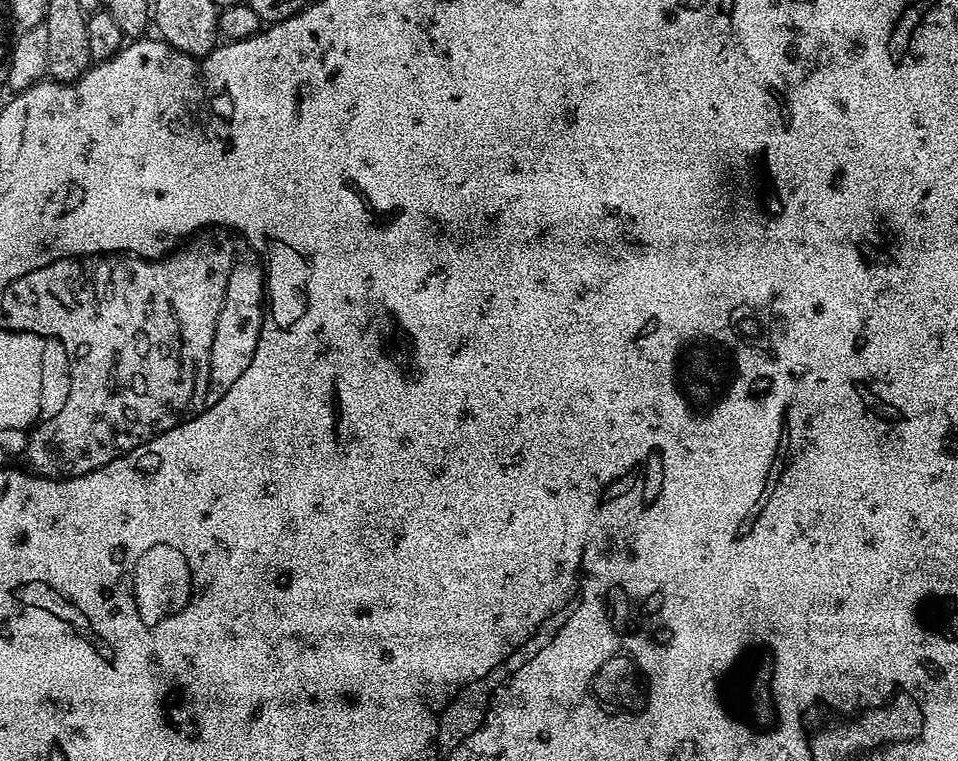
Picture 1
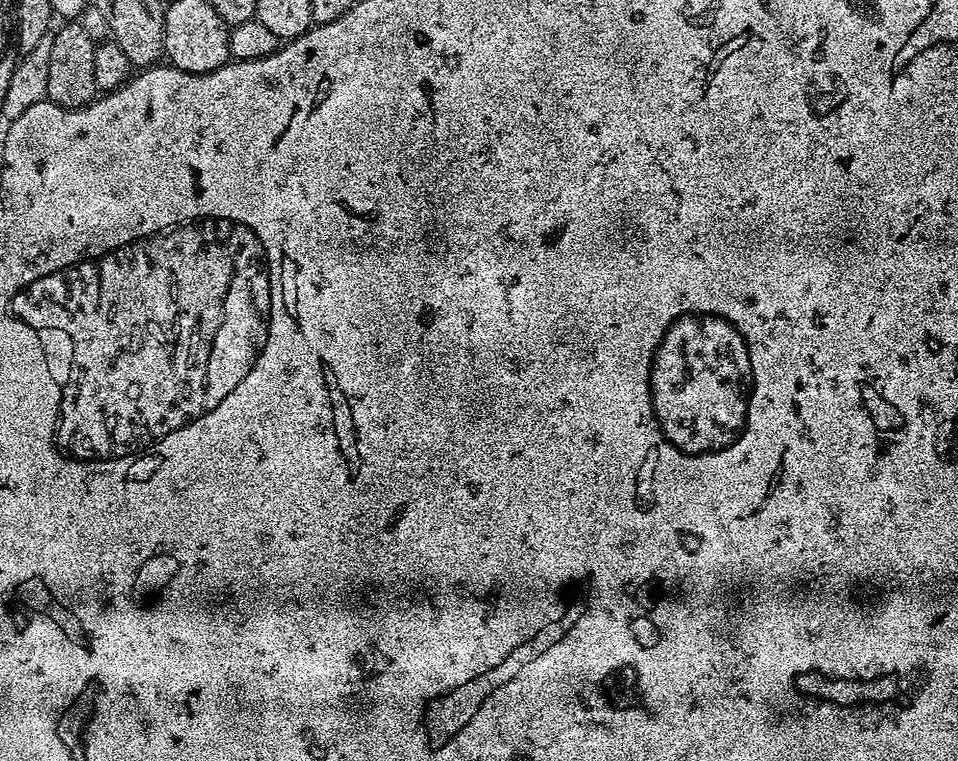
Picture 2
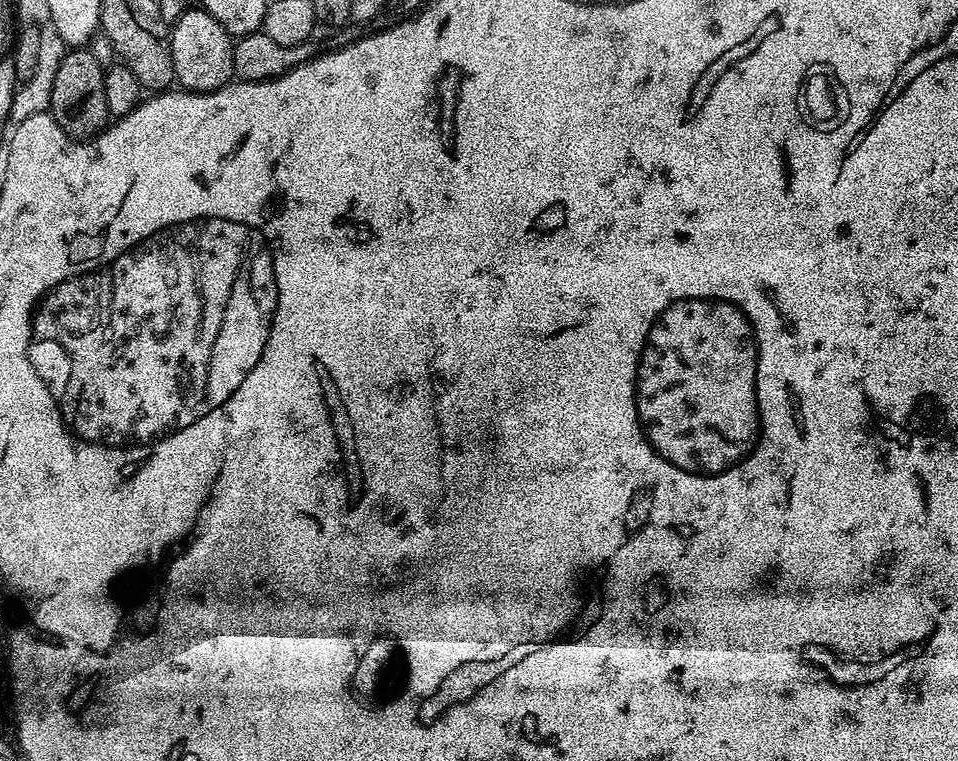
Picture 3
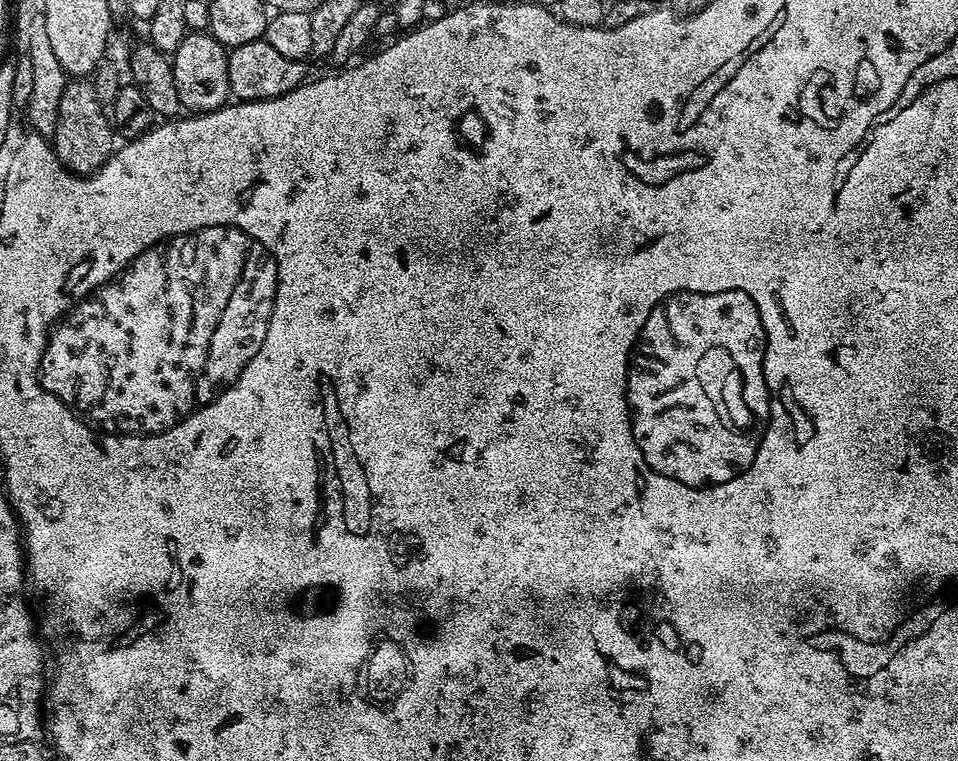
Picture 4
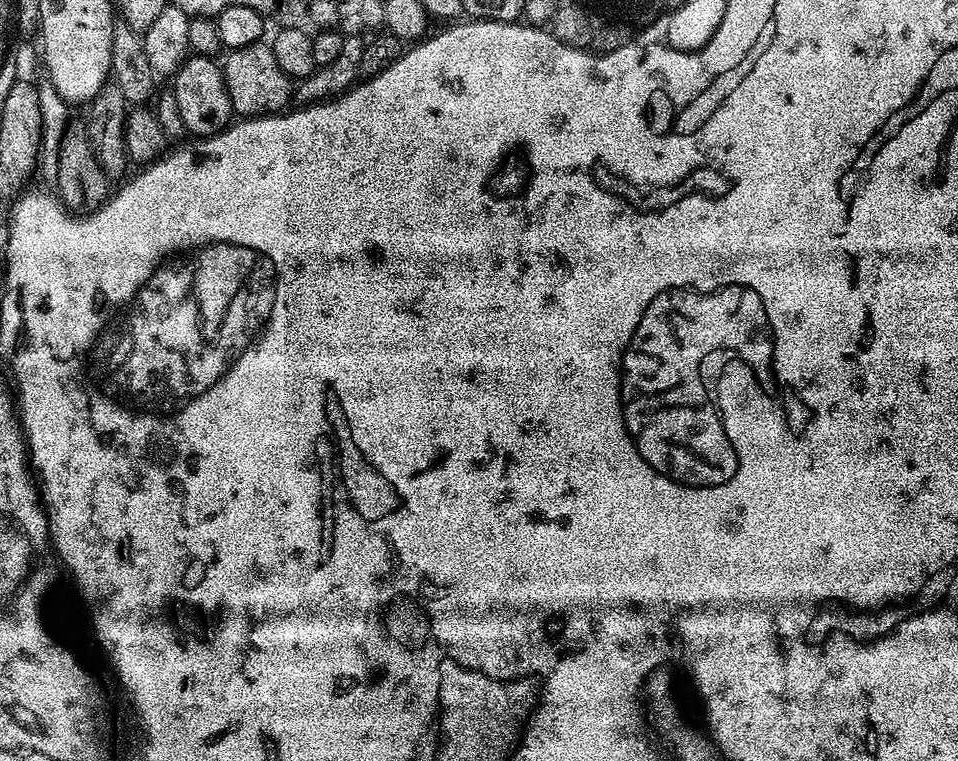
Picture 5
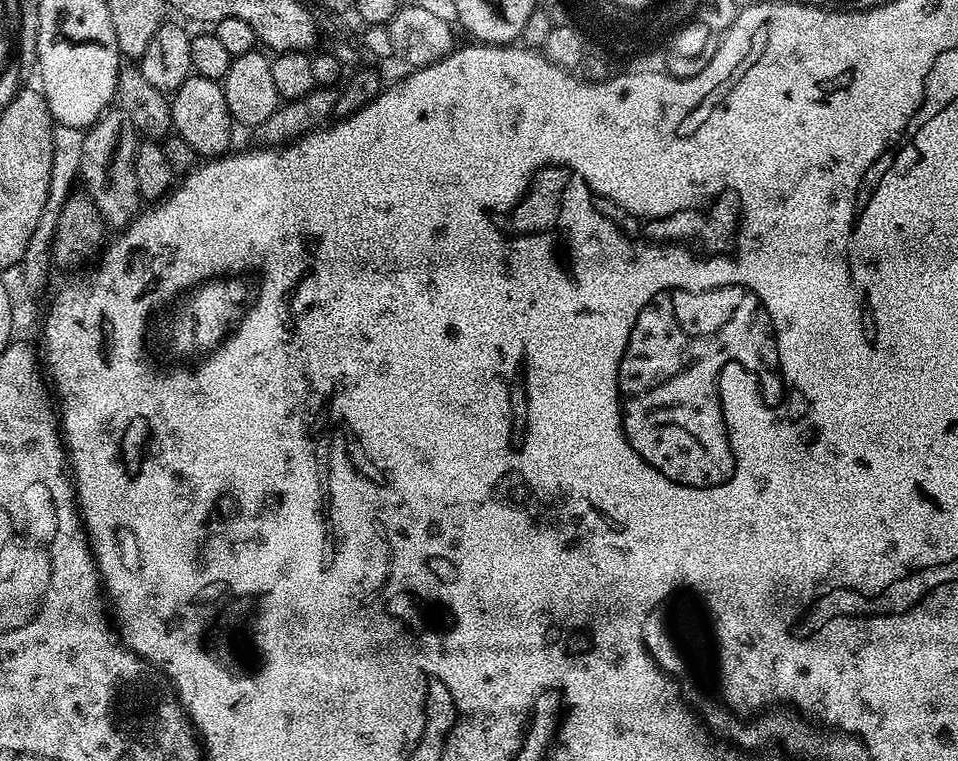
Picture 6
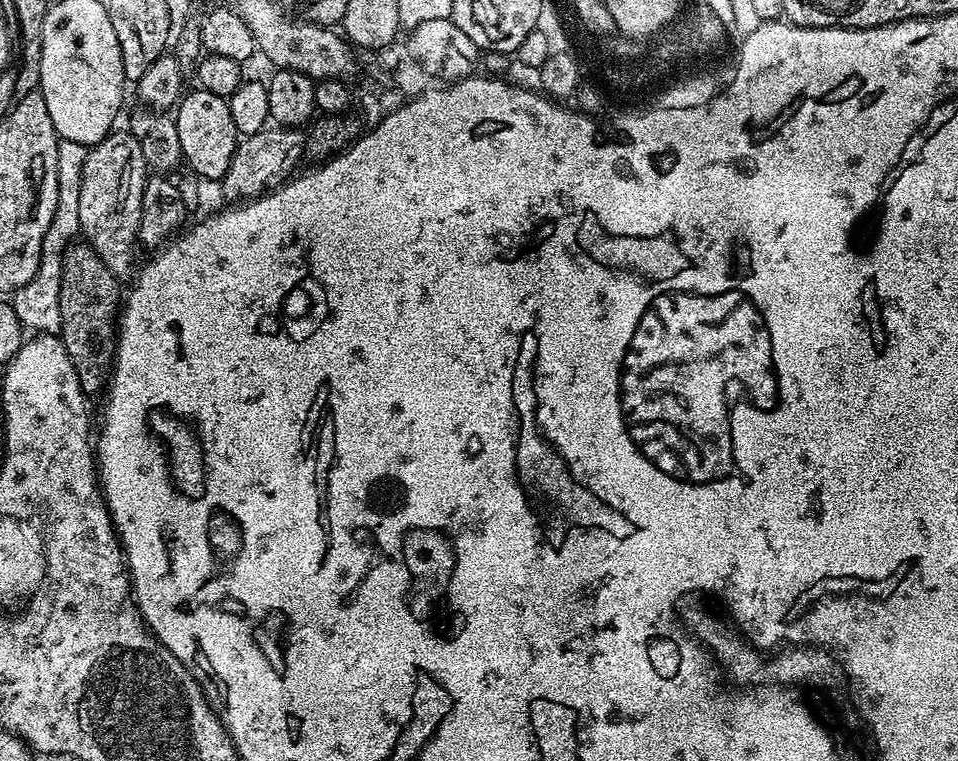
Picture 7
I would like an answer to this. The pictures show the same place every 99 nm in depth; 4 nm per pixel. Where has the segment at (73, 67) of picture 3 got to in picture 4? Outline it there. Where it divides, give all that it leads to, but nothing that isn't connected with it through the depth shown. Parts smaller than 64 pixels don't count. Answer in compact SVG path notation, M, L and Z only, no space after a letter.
M69 79L66 90L62 90L62 102L58 102L58 122L54 126L50 143L65 168L77 176L91 176L116 151L118 133L106 111L106 104L95 93L91 79Z

